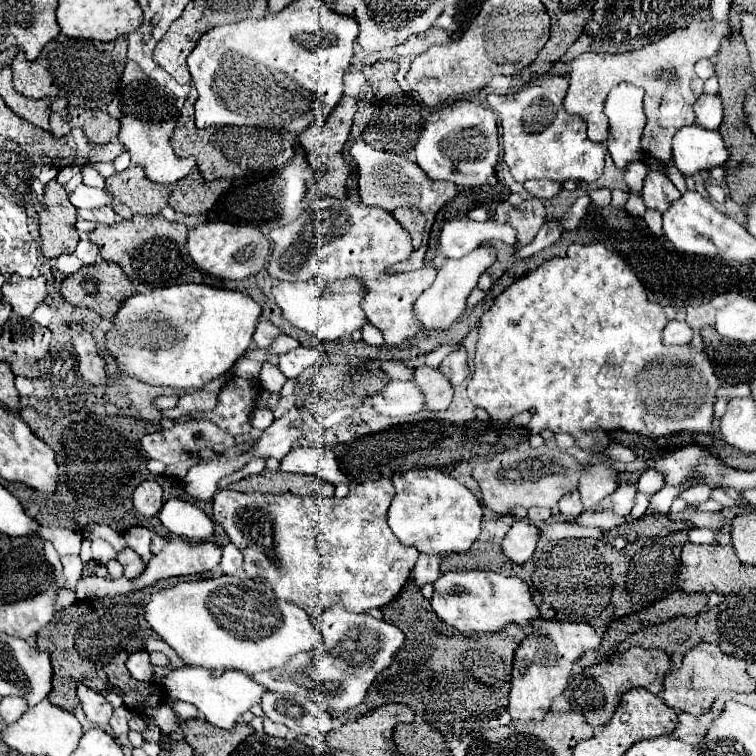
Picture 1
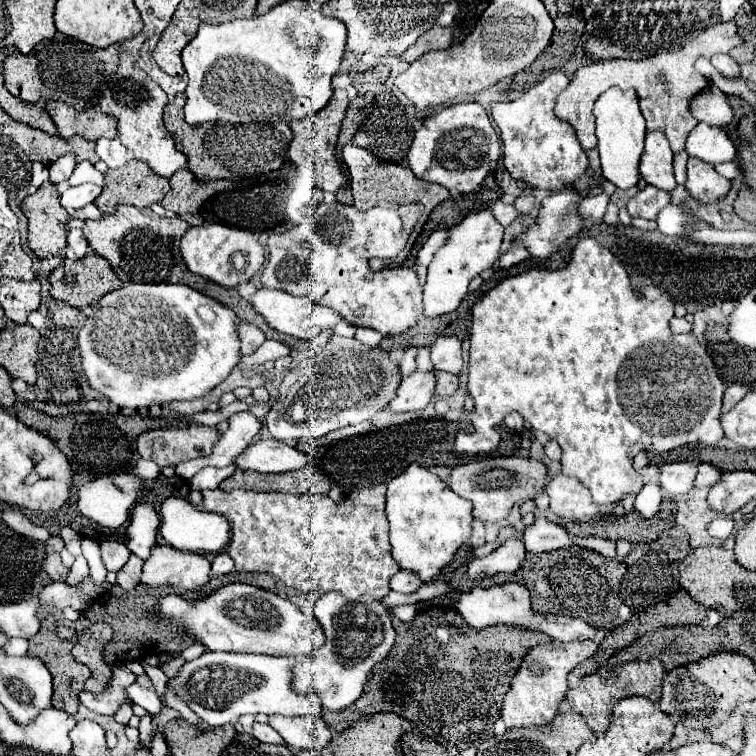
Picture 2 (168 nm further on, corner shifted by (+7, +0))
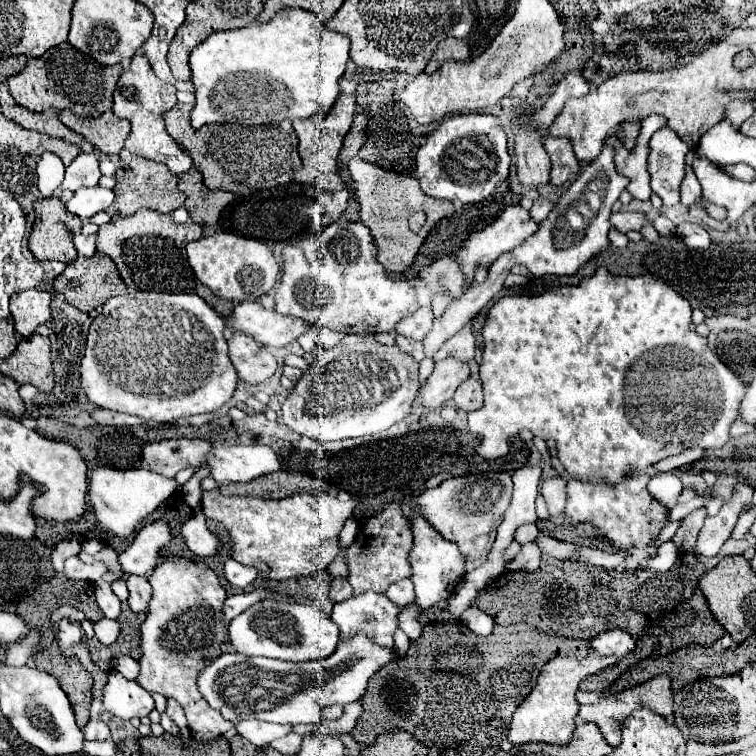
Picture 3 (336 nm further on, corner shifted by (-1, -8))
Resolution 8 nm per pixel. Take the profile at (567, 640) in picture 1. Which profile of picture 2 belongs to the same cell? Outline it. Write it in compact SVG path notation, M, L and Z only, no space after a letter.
M551 641L547 645L537 645L529 649L527 657L521 661L521 667L517 669L511 687L503 699L501 719L505 725L511 727L531 727L531 725L545 725L557 715L559 701L567 693L567 673L573 671L573 667L585 659L589 659L596 653L598 645L595 641L589 643L561 643Z

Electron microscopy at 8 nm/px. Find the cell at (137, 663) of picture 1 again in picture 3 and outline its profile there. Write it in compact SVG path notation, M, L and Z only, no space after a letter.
M119 671L109 673L109 681L103 689L103 703L109 713L121 719L141 719L155 707L151 693L147 693L135 681L125 679Z

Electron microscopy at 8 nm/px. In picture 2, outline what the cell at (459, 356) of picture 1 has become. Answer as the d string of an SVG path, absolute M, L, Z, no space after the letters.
M439 337L431 345L431 361L435 369L459 375L463 359L461 359L461 341L457 337Z

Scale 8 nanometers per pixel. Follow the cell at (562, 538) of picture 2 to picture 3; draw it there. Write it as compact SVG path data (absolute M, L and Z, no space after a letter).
M531 541L521 547L521 551L515 555L511 563L505 565L505 573L517 573L517 571L535 571L541 563L541 551L539 547Z

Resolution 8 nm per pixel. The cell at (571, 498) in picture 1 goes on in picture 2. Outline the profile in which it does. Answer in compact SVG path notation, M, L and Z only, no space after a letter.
M563 473L555 475L547 483L547 495L551 499L551 511L563 521L593 521L599 513L607 513L613 505L595 505L591 493L585 487Z

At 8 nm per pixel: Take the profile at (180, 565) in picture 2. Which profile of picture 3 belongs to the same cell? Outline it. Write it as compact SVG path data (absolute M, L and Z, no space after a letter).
M183 557L169 559L169 561L161 563L159 567L155 567L153 575L149 577L149 583L153 587L153 599L149 603L149 615L141 625L141 641L139 641L141 671L135 681L151 693L159 693L167 699L175 699L183 707L187 721L189 721L191 735L197 741L205 741L205 743L215 741L225 731L233 729L235 723L229 719L223 719L223 715L217 709L213 709L213 707L209 707L209 703L205 703L205 697L197 691L197 675L213 659L217 659L223 653L221 647L225 643L229 643L229 631L227 631L227 625L223 623L223 601L227 599L227 593L221 587L215 571L211 571L209 567L197 565L189 559L183 559Z

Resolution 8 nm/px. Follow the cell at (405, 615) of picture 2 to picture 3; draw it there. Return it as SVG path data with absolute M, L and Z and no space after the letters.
M397 629L394 633L394 644L400 653L400 658L403 658L410 648L411 641L401 629Z

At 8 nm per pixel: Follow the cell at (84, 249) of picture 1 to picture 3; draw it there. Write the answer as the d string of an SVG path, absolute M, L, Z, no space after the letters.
M75 235L73 237L73 243L75 243L75 249L79 251L79 255L85 255L85 257L91 257L95 253L95 239L97 235Z

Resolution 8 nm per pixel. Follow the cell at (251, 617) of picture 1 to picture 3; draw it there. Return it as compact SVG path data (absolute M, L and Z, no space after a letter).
M261 601L245 609L229 623L231 645L243 655L263 655L283 661L327 659L339 641L339 627L319 607L299 603Z

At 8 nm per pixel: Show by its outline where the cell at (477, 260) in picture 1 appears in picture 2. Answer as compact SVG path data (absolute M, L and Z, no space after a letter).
M477 211L467 215L461 223L449 229L449 239L441 247L427 269L427 281L423 291L425 317L439 317L455 311L467 295L467 285L481 271L493 267L499 257L499 247L503 239L503 227L493 219L489 211Z

